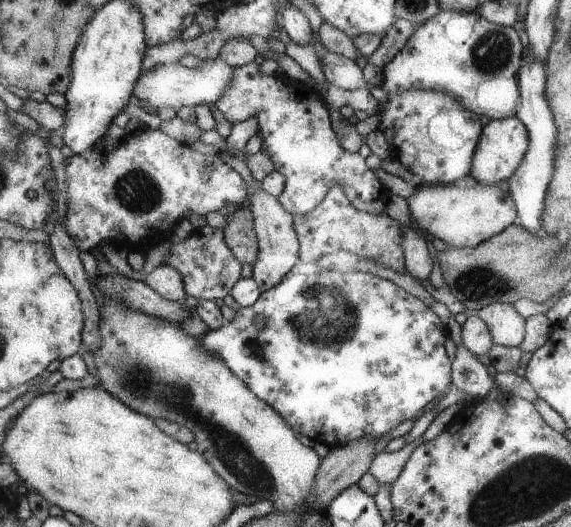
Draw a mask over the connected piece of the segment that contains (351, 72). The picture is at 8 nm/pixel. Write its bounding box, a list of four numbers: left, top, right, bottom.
[320,52,366,90]

